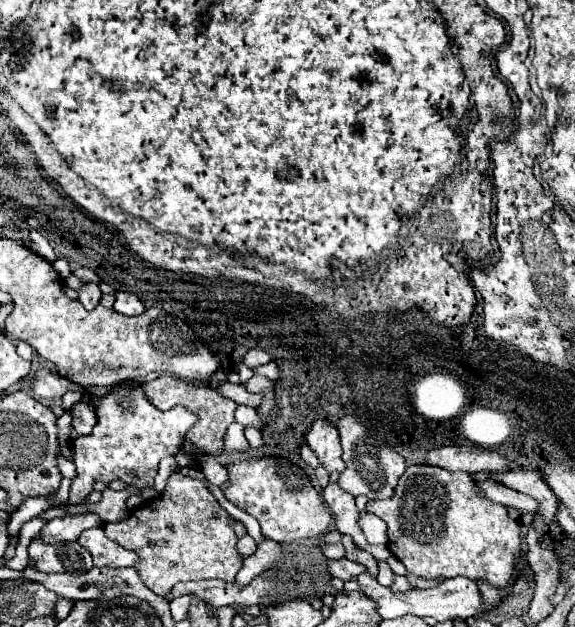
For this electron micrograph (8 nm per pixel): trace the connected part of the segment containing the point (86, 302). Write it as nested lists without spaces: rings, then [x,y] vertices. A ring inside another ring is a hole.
[[[89,282],[85,284],[81,290],[79,290],[79,302],[87,308],[87,310],[93,310],[97,304],[99,304],[99,298],[101,298],[101,290],[97,284]]]

